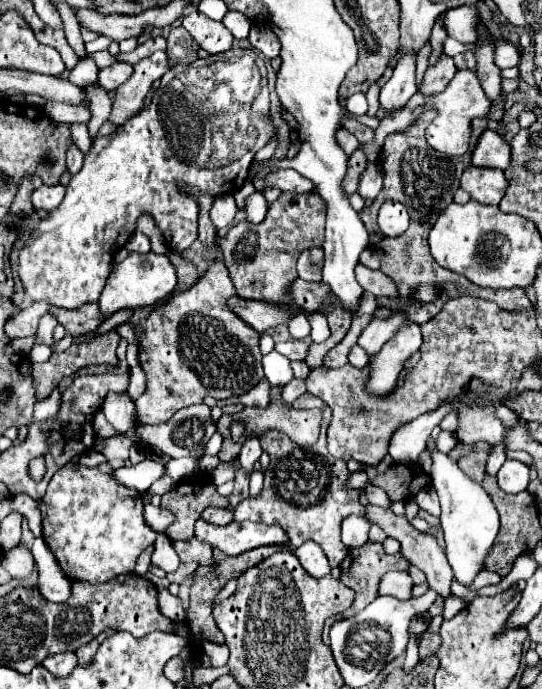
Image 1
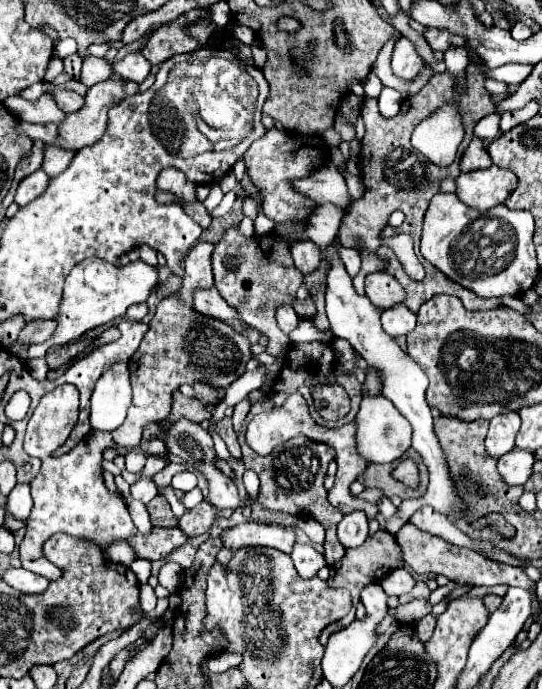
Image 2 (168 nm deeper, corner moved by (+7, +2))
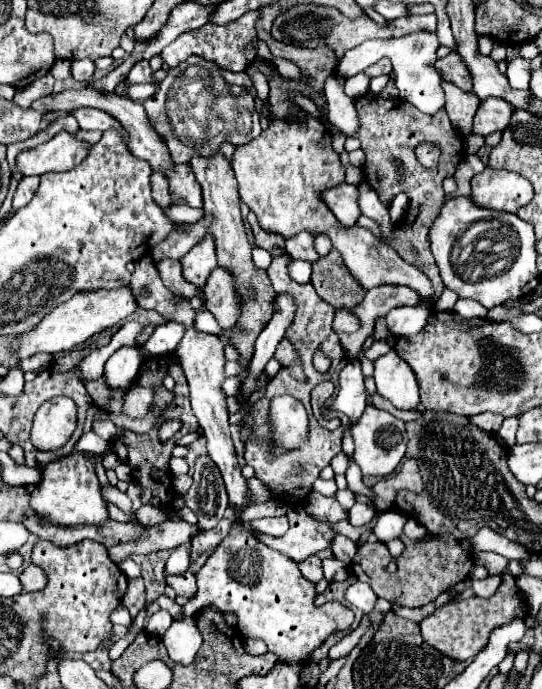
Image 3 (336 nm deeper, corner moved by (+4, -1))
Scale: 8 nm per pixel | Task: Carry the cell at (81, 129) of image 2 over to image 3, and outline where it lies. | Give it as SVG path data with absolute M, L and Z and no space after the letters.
M61 130L49 142L37 148L25 150L17 156L17 168L23 176L41 176L45 172L65 172L81 164L93 144L77 138L75 134Z

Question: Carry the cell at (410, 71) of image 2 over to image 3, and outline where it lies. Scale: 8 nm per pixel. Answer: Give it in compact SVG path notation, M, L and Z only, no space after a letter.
M413 32L403 38L395 38L395 40L365 40L363 44L345 52L336 72L344 78L349 78L375 64L379 59L387 57L393 64L393 72L395 72L399 90L398 98L405 102L411 102L415 108L419 108L425 114L433 114L445 106L441 78L435 68L437 48L439 48L439 40L431 32Z

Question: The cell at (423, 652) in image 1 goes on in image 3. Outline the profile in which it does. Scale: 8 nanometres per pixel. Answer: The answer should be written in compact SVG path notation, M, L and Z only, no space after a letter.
M479 552L475 555L475 563L484 566L489 575L503 576L503 584L499 586L499 590L489 600L467 598L461 602L445 604L445 606L437 608L433 614L429 614L427 618L423 618L423 622L421 622L423 640L453 660L473 658L487 644L489 632L493 628L497 628L497 624L507 624L515 616L517 604L525 604L523 594L515 586L515 578L505 572L507 558L503 558L495 552Z

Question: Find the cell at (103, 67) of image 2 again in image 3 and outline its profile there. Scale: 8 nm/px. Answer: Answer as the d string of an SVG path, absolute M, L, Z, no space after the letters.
M85 58L85 60L75 60L75 62L71 64L73 78L79 80L79 82L89 82L89 80L93 78L95 70L97 70L97 68L95 68L95 62L89 60L89 58Z

